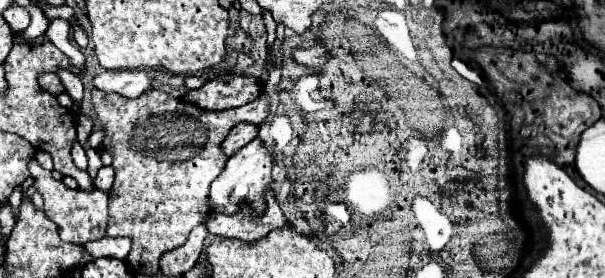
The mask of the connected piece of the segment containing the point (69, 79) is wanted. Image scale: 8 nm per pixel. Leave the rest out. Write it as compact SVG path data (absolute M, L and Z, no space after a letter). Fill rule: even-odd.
M58 68L56 70L56 74L58 74L58 78L62 80L62 84L64 84L64 88L66 88L66 94L74 100L74 106L70 108L76 116L80 114L80 102L82 102L82 94L84 94L84 88L82 88L82 80L78 78L78 74L74 74L74 72L70 72L70 70L66 70L66 68Z

